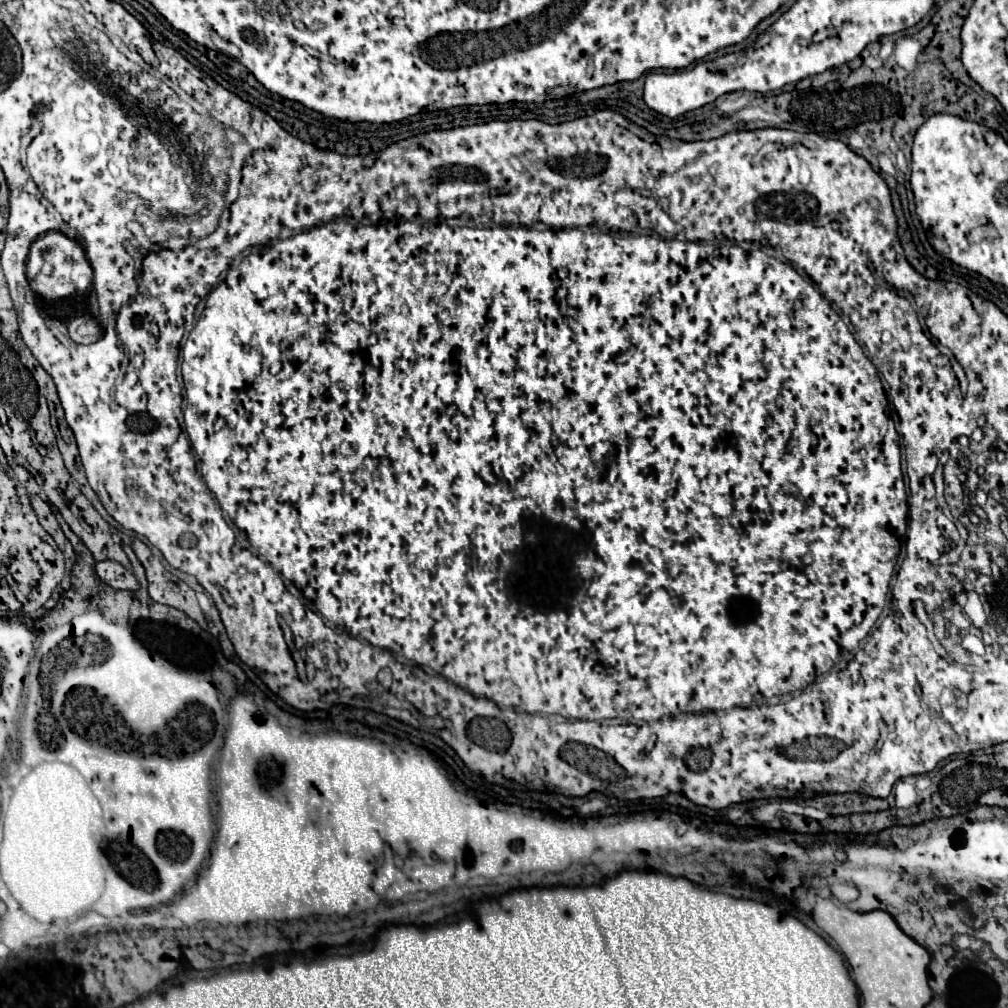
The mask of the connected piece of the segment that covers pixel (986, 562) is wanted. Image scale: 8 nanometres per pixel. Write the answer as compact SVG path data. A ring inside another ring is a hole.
M978 545L976 549L976 554L974 555L976 564L976 575L990 574L992 571L990 568L990 555L984 545Z

